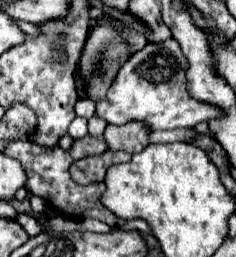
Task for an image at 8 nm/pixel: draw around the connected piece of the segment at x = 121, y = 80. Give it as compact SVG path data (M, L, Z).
M168 38L160 44L148 42L120 68L106 98L96 104L96 116L104 118L108 124L126 124L130 120L142 120L152 130L194 128L200 122L208 122L220 116L216 108L208 108L208 104L192 100L192 96L188 94L186 72L188 60L184 60L180 44L176 44L174 38Z

